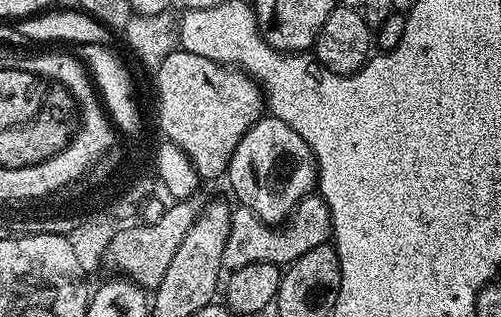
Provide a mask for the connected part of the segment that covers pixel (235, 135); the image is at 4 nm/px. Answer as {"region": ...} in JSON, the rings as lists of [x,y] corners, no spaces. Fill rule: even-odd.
{"region":[[[175,48],[164,56],[154,74],[155,90],[159,93],[159,126],[163,129],[162,137],[177,144],[177,148],[181,148],[181,152],[189,156],[200,179],[222,179],[241,136],[249,132],[249,128],[258,118],[264,117],[265,99],[259,83],[241,70],[205,60],[205,56],[193,56],[181,48]]]}

